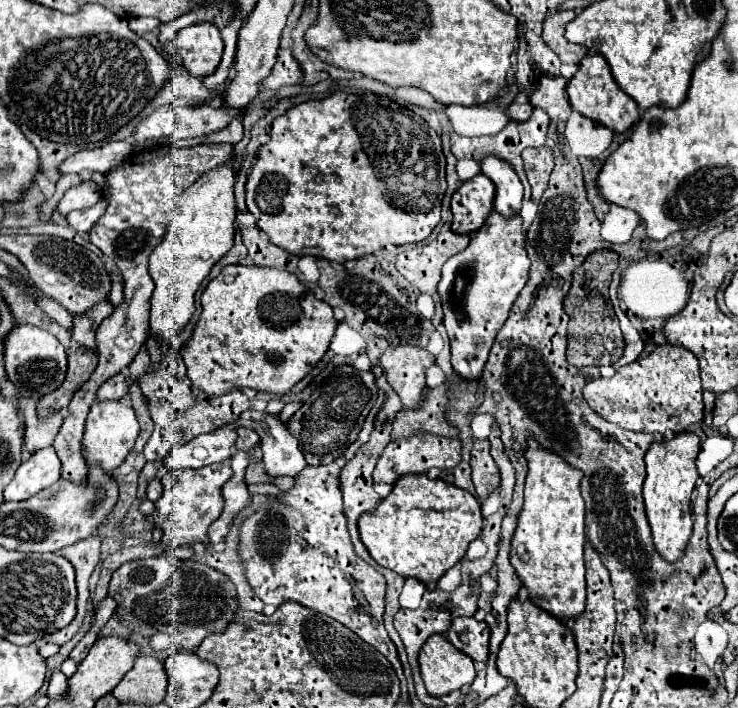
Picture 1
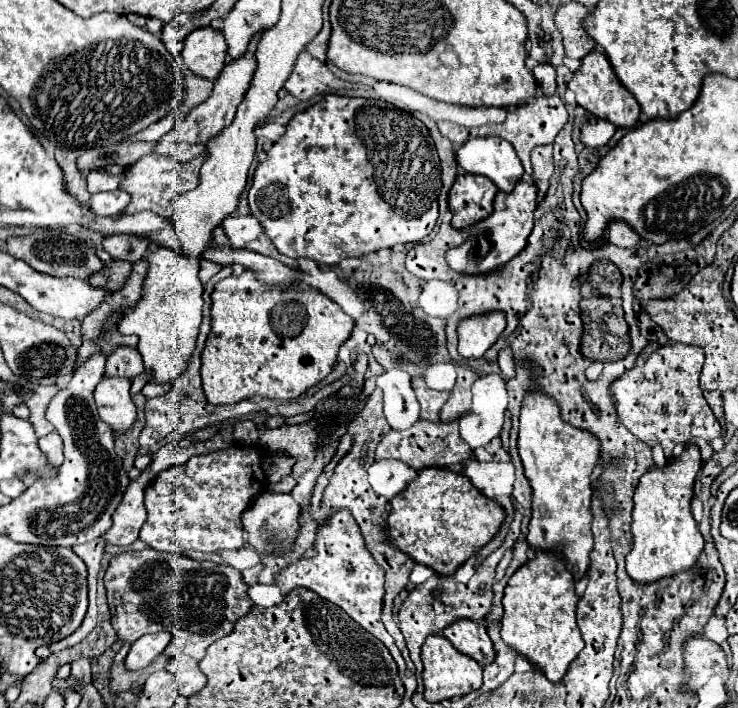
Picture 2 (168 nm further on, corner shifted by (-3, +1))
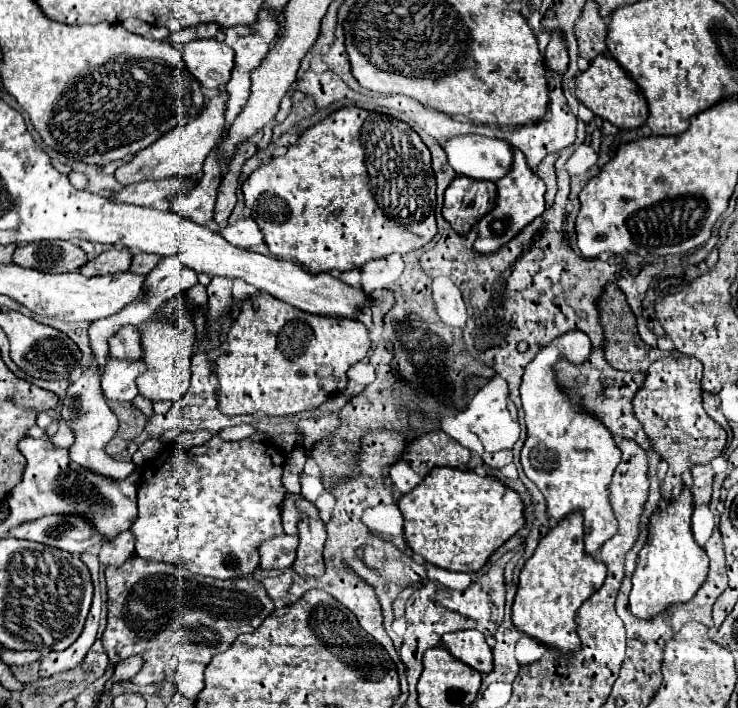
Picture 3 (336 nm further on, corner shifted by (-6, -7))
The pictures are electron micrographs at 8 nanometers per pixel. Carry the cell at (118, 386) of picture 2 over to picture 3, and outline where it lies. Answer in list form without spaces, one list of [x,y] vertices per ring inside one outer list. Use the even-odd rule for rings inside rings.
[[[108,356],[108,362],[104,366],[102,376],[102,392],[106,400],[118,400],[118,402],[132,402],[138,394],[136,378],[144,372],[144,362],[126,362],[116,360]]]

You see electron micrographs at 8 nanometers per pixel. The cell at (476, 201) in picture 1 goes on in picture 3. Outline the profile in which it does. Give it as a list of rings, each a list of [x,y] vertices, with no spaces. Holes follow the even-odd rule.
[[[458,176],[444,194],[442,216],[458,234],[466,234],[496,204],[496,184]]]

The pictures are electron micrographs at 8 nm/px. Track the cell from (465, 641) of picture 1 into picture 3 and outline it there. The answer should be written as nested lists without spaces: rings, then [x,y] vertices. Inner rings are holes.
[[[462,630],[462,632],[450,632],[442,636],[442,646],[462,660],[464,664],[476,668],[482,674],[492,672],[494,656],[490,646],[486,644],[486,638],[478,630]]]

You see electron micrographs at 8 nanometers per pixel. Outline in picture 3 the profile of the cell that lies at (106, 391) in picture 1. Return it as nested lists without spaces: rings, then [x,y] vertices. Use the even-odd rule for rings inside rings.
[[[124,326],[114,338],[110,338],[110,356],[118,360],[142,360],[138,326]]]

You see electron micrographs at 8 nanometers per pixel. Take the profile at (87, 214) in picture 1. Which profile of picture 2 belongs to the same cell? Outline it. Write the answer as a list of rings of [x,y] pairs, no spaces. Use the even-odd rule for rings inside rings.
[[[113,190],[113,192],[97,192],[91,196],[89,206],[95,208],[95,212],[99,212],[101,216],[115,216],[119,212],[123,212],[129,204],[131,196],[125,190]]]

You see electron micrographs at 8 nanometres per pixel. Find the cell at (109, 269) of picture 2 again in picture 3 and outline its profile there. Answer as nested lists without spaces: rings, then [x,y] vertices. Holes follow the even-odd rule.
[[[108,250],[102,252],[98,258],[90,260],[86,266],[80,268],[84,276],[104,276],[104,274],[114,274],[114,272],[128,272],[130,270],[132,256],[128,250]]]

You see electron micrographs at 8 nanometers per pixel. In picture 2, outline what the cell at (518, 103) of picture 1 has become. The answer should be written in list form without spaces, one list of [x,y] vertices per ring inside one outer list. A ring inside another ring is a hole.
[[[541,62],[533,68],[535,80],[539,84],[539,88],[543,90],[543,94],[551,94],[557,92],[557,82],[555,82],[555,66],[551,66],[549,62]]]

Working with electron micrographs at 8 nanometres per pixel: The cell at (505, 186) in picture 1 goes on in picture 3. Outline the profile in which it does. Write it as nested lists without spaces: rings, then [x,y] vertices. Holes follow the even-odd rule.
[[[456,136],[444,144],[448,164],[458,176],[496,182],[510,172],[514,154],[506,140],[488,136]]]

